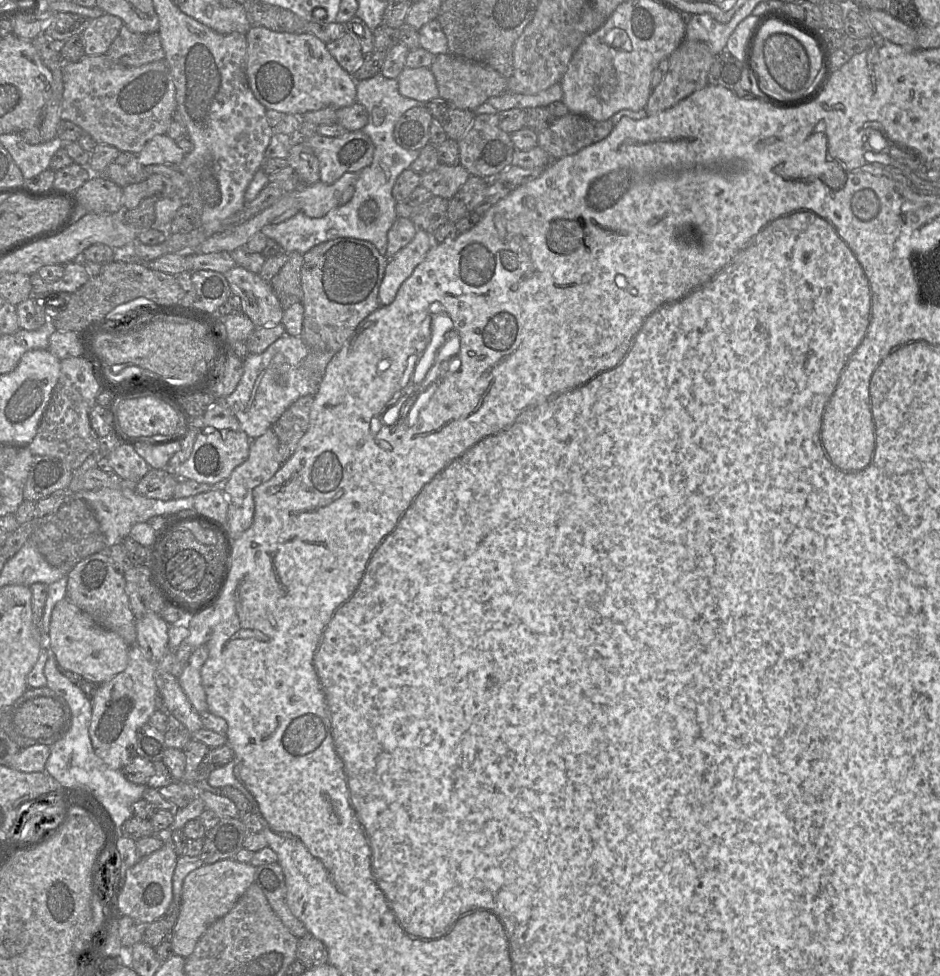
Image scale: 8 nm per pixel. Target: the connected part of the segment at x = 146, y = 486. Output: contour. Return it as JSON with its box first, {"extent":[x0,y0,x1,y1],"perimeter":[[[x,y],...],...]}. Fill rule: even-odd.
{"extent":[135,469,179,501],"perimeter":[[[150,469],[135,485],[135,490],[142,496],[168,501],[174,496],[179,479],[165,469]]]}

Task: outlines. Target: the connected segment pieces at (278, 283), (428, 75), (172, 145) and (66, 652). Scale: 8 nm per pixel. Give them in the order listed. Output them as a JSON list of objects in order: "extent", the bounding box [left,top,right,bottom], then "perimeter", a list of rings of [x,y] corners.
[{"extent":[270,252,303,311],"perimeter":[[[298,252],[289,254],[288,261],[270,281],[270,285],[284,311],[293,304],[302,301],[302,264],[303,254]]]},{"extent":[396,67,439,103],"perimeter":[[[404,67],[396,79],[399,93],[406,98],[427,103],[439,97],[436,80],[429,68]]]},{"extent":[137,134,185,167],"perimeter":[[[162,134],[150,139],[137,157],[144,167],[149,165],[179,166],[185,154],[172,138],[167,134]]]},{"extent":[48,598,131,684],"perimeter":[[[67,598],[54,606],[48,635],[50,651],[60,670],[71,671],[97,684],[103,684],[127,667],[131,645],[117,633],[99,626]]]}]

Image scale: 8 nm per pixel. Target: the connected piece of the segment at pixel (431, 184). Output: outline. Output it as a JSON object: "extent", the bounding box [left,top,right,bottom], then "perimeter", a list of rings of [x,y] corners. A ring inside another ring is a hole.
{"extent":[421,164,469,200],"perimeter":[[[439,164],[436,169],[421,176],[421,185],[433,196],[449,200],[456,196],[469,177],[469,172],[460,164]]]}

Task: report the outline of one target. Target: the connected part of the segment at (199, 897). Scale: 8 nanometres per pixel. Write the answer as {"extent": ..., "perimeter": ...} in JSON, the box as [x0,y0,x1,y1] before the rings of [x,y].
{"extent":[170,859,256,958],"perimeter":[[[226,859],[213,864],[204,864],[186,876],[178,919],[170,935],[174,954],[187,958],[193,953],[198,940],[208,927],[225,916],[255,883],[255,872],[256,867],[250,863]]]}

